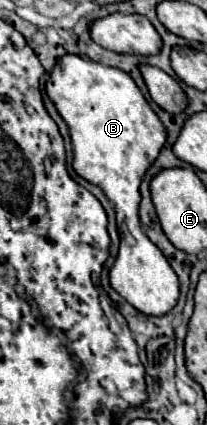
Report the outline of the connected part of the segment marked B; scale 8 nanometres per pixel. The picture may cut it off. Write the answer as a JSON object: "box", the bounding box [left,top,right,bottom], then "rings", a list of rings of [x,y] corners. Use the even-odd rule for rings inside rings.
{"box":[45,55,179,317],"rings":[[[75,55],[57,61],[45,89],[69,127],[75,173],[101,187],[107,199],[115,203],[121,245],[109,273],[111,287],[145,315],[161,317],[169,313],[179,299],[179,279],[139,225],[139,187],[143,175],[165,145],[167,131],[163,123],[127,73]]]}

